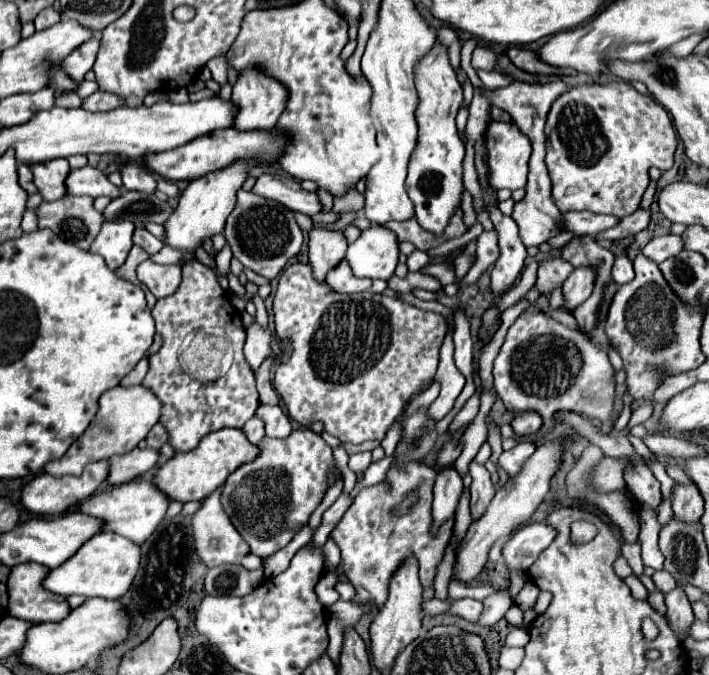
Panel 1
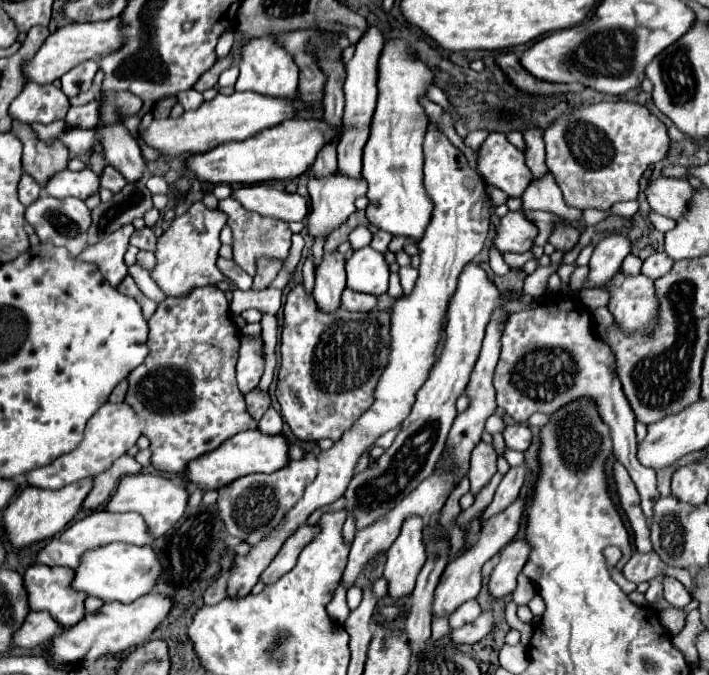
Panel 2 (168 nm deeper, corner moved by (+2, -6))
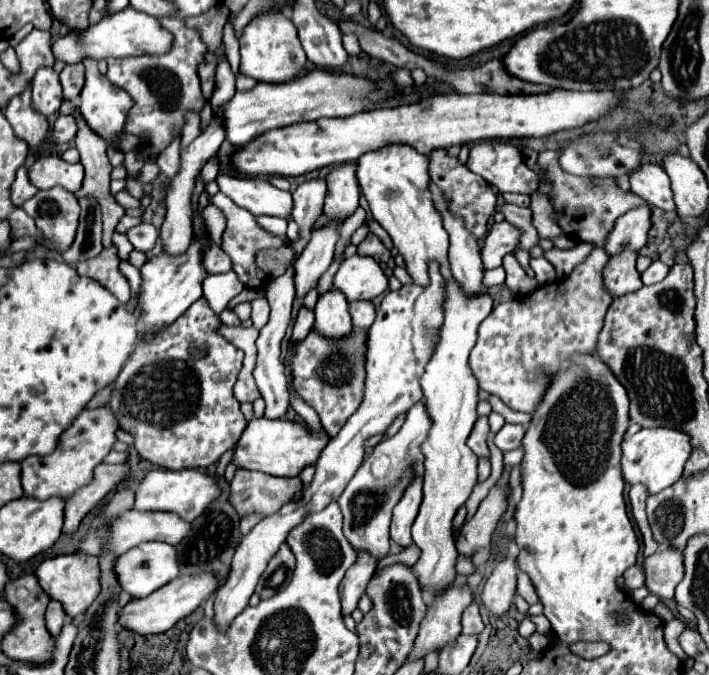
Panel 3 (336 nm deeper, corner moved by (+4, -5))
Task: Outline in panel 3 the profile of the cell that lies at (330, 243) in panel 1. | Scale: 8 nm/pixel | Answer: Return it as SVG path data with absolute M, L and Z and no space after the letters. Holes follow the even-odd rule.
M328 291L318 299L314 329L322 337L348 337L352 333L352 321L348 313L348 301L338 291Z

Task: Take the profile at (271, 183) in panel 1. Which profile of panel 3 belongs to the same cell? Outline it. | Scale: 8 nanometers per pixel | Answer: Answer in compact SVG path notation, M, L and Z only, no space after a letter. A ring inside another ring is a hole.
M220 173L216 183L224 195L228 195L238 207L248 209L252 215L288 217L292 213L292 193L276 189L266 179Z

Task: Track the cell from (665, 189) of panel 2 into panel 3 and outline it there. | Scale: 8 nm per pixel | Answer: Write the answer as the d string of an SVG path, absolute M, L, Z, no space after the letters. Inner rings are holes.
M644 163L630 173L630 191L664 211L674 209L670 177L656 163Z

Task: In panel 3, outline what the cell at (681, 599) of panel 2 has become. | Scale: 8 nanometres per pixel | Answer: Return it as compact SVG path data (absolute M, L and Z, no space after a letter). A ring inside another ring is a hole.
M662 549L644 559L646 587L660 599L674 599L674 589L684 577L682 551Z

